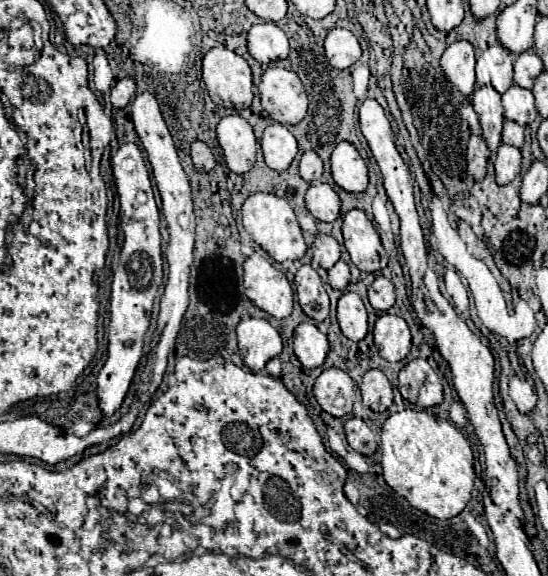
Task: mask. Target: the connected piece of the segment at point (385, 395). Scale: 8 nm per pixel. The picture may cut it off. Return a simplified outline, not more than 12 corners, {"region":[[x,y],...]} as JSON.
{"region":[[369,370],[359,386],[363,404],[385,412],[393,388],[381,370]]}

